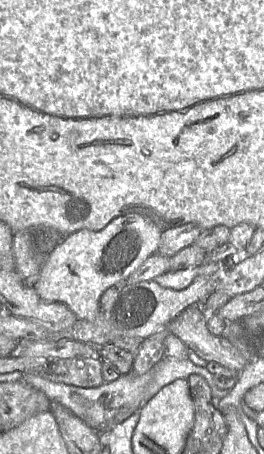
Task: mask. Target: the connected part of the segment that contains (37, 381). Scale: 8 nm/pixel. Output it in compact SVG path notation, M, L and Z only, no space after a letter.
M163 357L152 368L142 375L129 373L121 375L117 380L102 384L97 388L81 388L74 385L58 383L41 376L24 373L22 380L29 386L45 393L51 403L57 402L68 408L74 415L84 421L90 428L99 434L104 430L112 430L116 425L123 422L152 399L164 386L177 379L188 379L191 374L202 376L212 390L214 400L225 397L229 391L219 389L214 383L214 375L205 367L194 364L189 358L177 360Z

